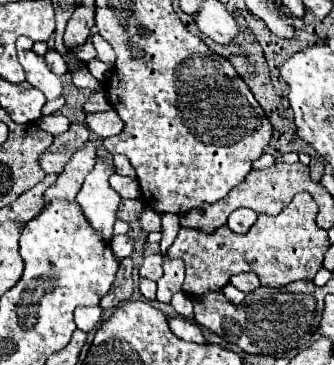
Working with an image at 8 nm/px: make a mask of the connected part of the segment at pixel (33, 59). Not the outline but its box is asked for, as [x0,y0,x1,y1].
[16,37,62,101]

